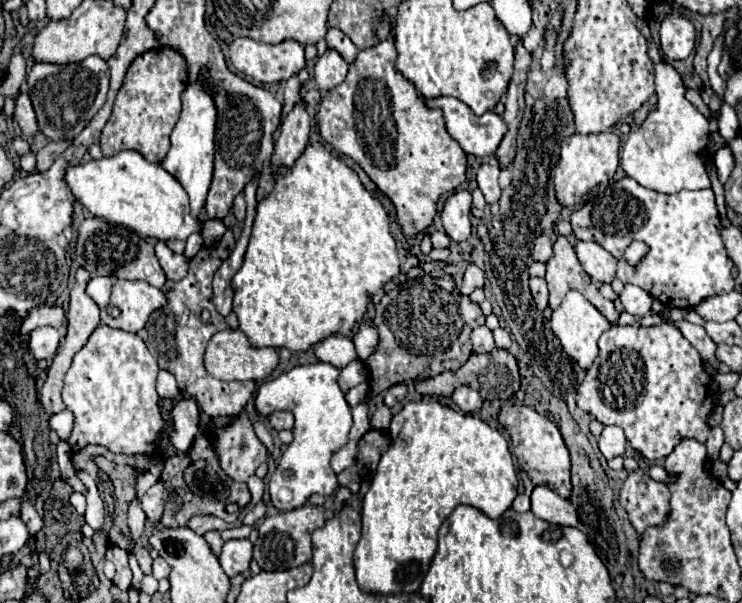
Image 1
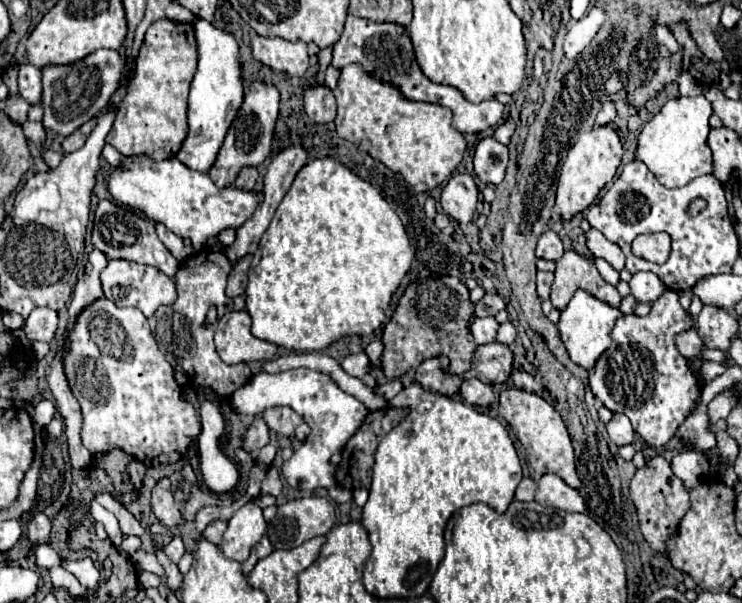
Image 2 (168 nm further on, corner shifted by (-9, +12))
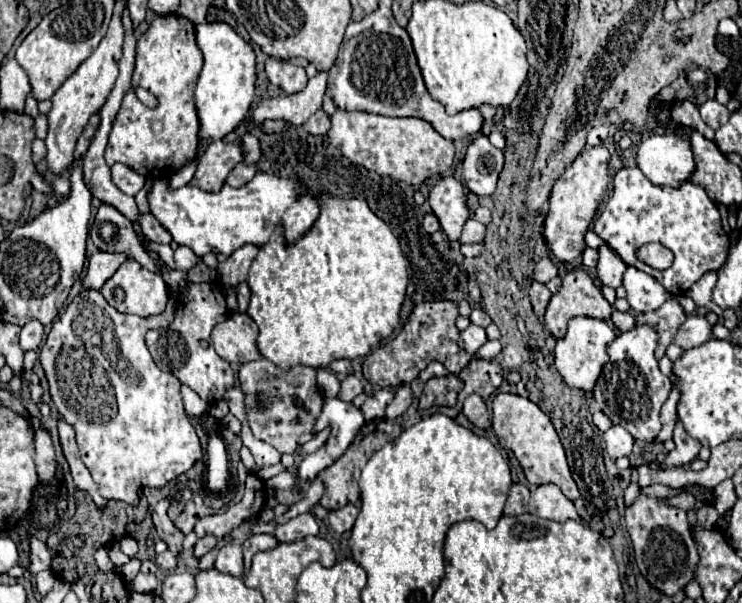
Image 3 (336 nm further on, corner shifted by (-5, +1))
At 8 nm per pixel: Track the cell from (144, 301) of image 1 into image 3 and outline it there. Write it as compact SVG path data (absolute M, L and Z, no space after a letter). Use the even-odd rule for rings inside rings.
M127 259L117 271L115 275L101 287L101 293L105 297L105 301L115 307L119 313L135 313L139 317L153 317L163 313L169 295L167 295L167 285L161 279L161 275L155 275L143 267L139 267L139 263Z

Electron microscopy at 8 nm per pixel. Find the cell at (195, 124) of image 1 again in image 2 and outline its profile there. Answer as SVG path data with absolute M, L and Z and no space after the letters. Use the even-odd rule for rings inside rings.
M199 18L195 20L195 38L199 48L199 66L191 82L189 94L189 134L177 158L187 168L207 172L213 166L217 152L223 144L223 138L231 122L235 120L237 110L243 104L245 86L243 86L243 68L239 60L239 44L233 34Z

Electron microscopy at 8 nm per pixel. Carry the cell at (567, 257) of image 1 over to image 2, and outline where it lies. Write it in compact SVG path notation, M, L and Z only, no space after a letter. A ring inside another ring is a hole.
M569 250L555 264L557 270L555 270L555 282L551 286L551 302L559 312L569 304L575 290L591 292L591 296L595 296L597 300L603 300L615 308L619 306L621 296L617 288L601 278L591 260Z

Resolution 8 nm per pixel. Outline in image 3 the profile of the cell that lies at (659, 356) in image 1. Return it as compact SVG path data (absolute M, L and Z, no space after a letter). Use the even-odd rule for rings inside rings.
M639 325L617 335L617 339L607 347L609 365L601 371L601 377L597 379L593 389L593 397L599 403L601 411L613 423L625 427L635 437L635 441L643 443L655 443L661 431L659 413L671 393L671 381L659 371L659 363L655 359L657 345L659 333L649 325Z

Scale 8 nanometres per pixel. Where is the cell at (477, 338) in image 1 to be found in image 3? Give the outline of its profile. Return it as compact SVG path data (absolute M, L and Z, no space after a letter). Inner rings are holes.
M469 325L465 331L461 331L461 337L459 337L459 345L469 353L469 355L475 355L477 349L481 345L487 343L487 333L483 327L477 327L477 325Z

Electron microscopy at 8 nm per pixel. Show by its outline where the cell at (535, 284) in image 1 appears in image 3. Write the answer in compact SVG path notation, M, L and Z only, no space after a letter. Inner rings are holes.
M535 281L535 283L531 285L529 297L531 297L531 303L533 303L535 315L537 315L540 321L543 321L547 303L549 303L549 299L551 299L551 291L549 291L543 283L537 283L537 281Z

